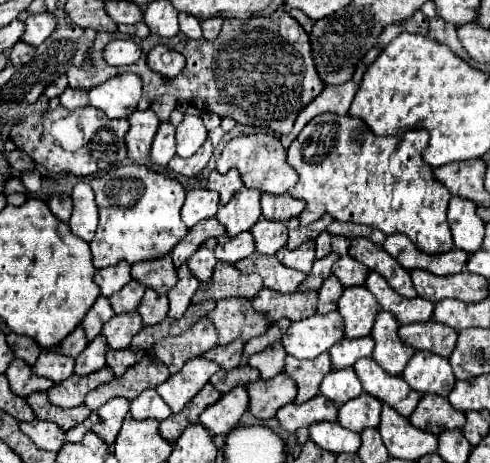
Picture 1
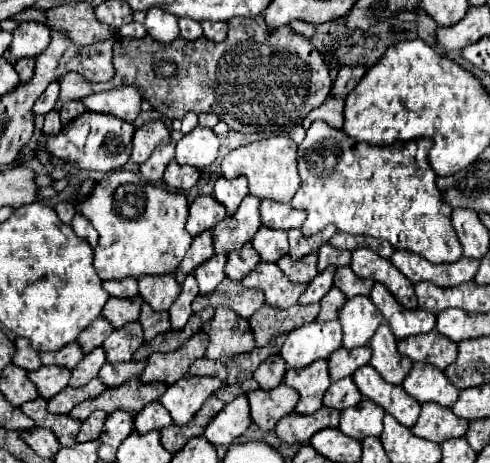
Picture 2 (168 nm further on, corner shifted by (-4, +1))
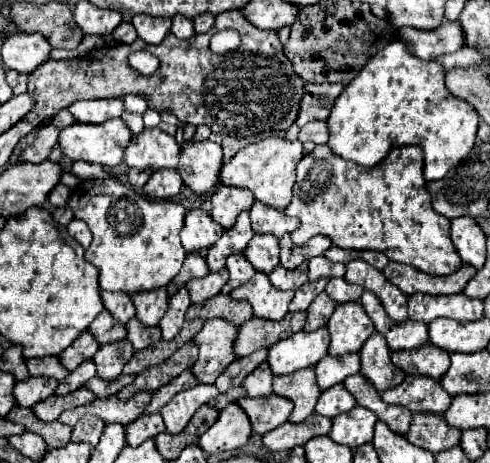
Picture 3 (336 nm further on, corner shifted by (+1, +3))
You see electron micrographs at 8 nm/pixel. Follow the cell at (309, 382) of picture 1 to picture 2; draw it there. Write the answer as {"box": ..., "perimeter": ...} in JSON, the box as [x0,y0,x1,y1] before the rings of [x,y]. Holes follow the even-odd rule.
{"box":[284,362,330,414],"perimeter":[[[312,362],[312,366],[306,366],[304,370],[290,368],[284,376],[284,384],[300,394],[296,414],[312,414],[322,408],[322,396],[330,386],[328,362]]]}

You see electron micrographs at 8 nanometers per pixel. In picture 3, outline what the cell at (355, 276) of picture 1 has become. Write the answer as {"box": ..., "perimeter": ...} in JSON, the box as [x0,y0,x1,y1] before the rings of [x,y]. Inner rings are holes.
{"box":[325,278,363,304],"perimeter":[[[331,278],[331,280],[327,282],[325,290],[327,290],[327,294],[329,294],[335,302],[339,302],[339,304],[359,300],[361,294],[363,294],[363,288],[359,288],[357,284],[349,284],[345,278]]]}

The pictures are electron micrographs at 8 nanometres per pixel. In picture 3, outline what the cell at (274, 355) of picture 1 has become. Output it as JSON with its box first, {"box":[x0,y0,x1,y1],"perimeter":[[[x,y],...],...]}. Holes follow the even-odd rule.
{"box":[243,362,273,398],"perimeter":[[[263,362],[243,380],[243,386],[247,388],[247,394],[255,398],[255,396],[269,396],[273,392],[271,382],[273,382],[273,372],[269,364]]]}

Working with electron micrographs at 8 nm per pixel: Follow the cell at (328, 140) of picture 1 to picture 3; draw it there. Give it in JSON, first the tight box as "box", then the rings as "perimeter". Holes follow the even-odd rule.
{"box":[285,144,461,276],"perimeter":[[[317,144],[297,164],[293,200],[285,208],[285,214],[301,220],[301,226],[291,232],[295,244],[307,244],[309,238],[325,234],[339,248],[379,250],[387,254],[389,260],[415,266],[417,270],[435,276],[447,276],[461,266],[461,258],[449,238],[449,218],[439,216],[431,208],[431,194],[427,190],[427,180],[423,178],[423,150],[419,146],[395,146],[379,164],[365,168],[335,156],[327,144]]]}

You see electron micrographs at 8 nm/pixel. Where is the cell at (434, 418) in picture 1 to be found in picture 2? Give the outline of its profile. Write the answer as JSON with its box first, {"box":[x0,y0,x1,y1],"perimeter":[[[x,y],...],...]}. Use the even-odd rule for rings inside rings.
{"box":[412,402,468,444],"perimeter":[[[432,402],[422,406],[418,422],[412,426],[412,434],[436,444],[450,438],[462,438],[468,430],[468,420],[456,418],[450,408],[436,406]]]}

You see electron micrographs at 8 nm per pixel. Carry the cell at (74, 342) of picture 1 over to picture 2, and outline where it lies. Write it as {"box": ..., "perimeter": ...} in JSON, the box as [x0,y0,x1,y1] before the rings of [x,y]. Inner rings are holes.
{"box":[50,342,84,370],"perimeter":[[[72,342],[72,344],[64,346],[62,350],[54,352],[54,354],[52,354],[52,362],[50,362],[50,364],[56,364],[56,366],[68,368],[68,370],[74,370],[82,358],[84,358],[84,354],[80,352],[80,346],[78,346],[76,342]]]}

